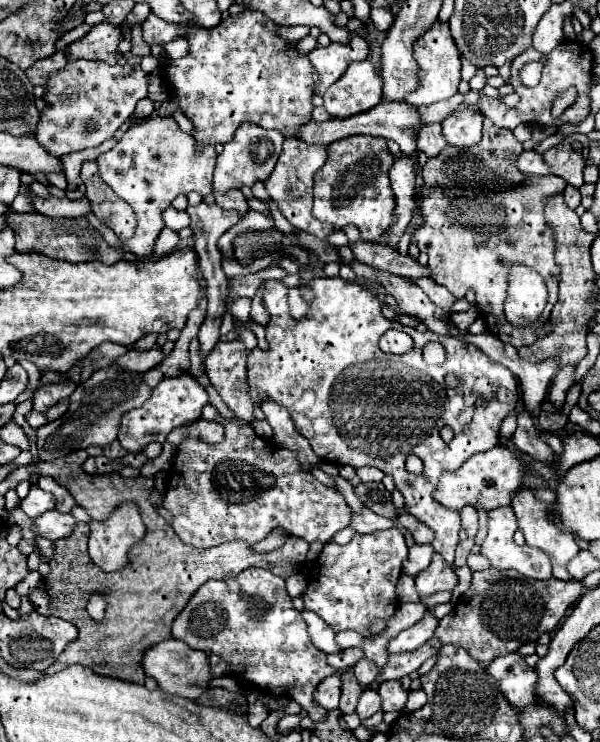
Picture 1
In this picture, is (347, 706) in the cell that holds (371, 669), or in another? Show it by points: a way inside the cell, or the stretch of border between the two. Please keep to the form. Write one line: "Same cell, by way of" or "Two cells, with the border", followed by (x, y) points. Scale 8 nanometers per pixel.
Two cells, with the border (352, 667), (355, 676), (357, 677), (357, 680), (361, 683), (361, 686), (364, 687)

